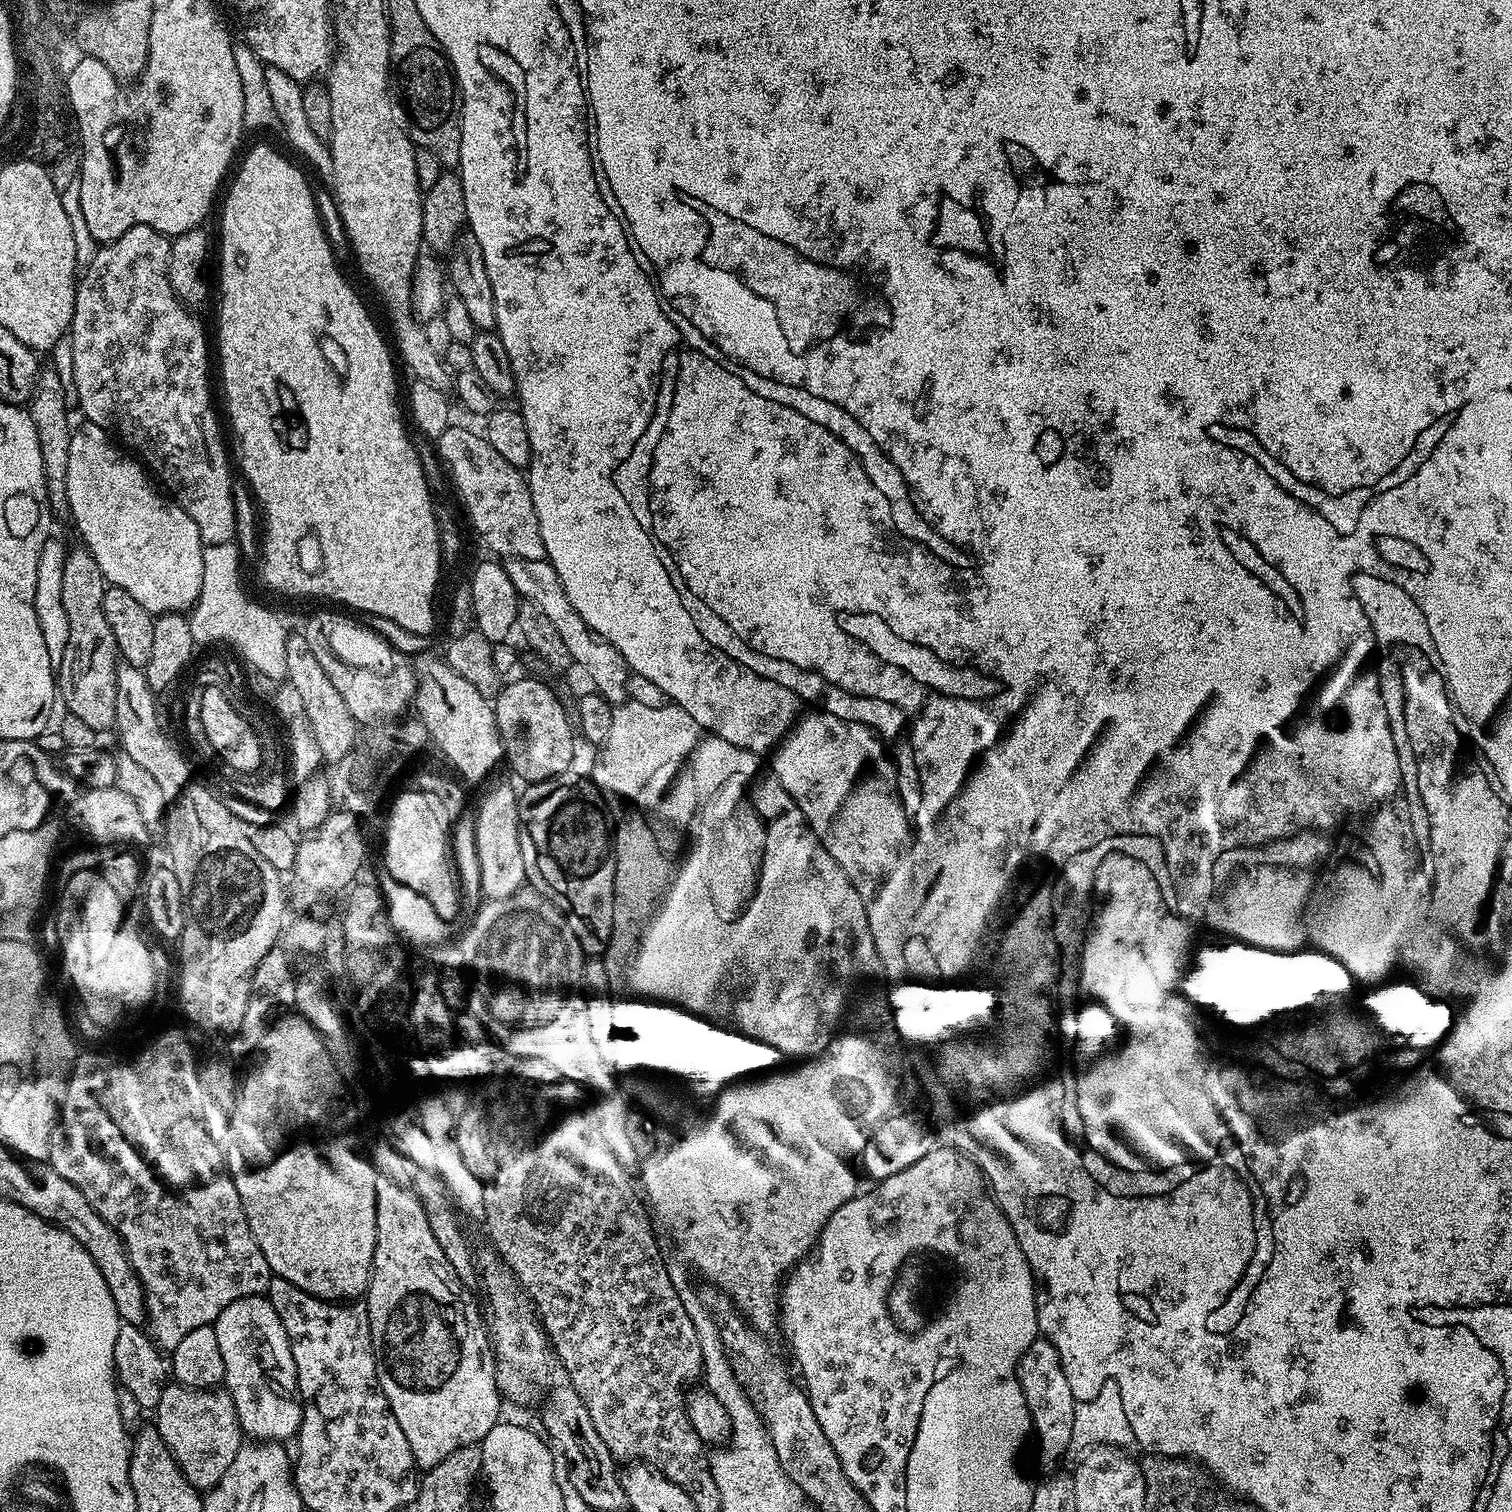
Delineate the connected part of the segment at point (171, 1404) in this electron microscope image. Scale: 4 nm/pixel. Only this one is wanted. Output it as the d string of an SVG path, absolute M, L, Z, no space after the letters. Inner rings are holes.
M169 1382L164 1385L162 1398L158 1398L154 1416L154 1426L162 1434L162 1442L166 1442L190 1486L210 1489L230 1470L230 1462L234 1462L242 1446L242 1433L228 1391L188 1388L185 1384Z

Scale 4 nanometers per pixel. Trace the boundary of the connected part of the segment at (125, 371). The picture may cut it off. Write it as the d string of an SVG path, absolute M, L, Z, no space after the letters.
M148 224L134 226L118 239L97 247L94 258L83 269L76 286L76 309L70 329L70 384L74 389L75 403L77 400L84 411L83 419L102 426L109 434L120 435L154 476L156 471L155 479L168 487L167 495L186 510L190 518L194 518L204 545L230 543L236 538L232 497L234 478L228 469L228 452L220 437L220 424L212 409L212 388L208 385L210 340L204 337L203 326L188 313L191 311L170 286L168 263L171 249L172 240Z

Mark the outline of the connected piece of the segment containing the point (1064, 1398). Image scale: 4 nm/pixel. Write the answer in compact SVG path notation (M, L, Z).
M1037 1337L1016 1361L1016 1380L1023 1392L1040 1458L1044 1463L1052 1464L1069 1451L1076 1401L1070 1391L1070 1382L1062 1370L1060 1355L1047 1337Z

